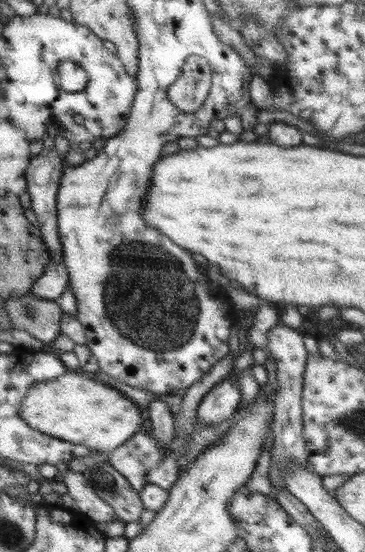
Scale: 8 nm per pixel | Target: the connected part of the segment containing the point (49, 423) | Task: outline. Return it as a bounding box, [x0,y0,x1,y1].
[20,371,143,452]

